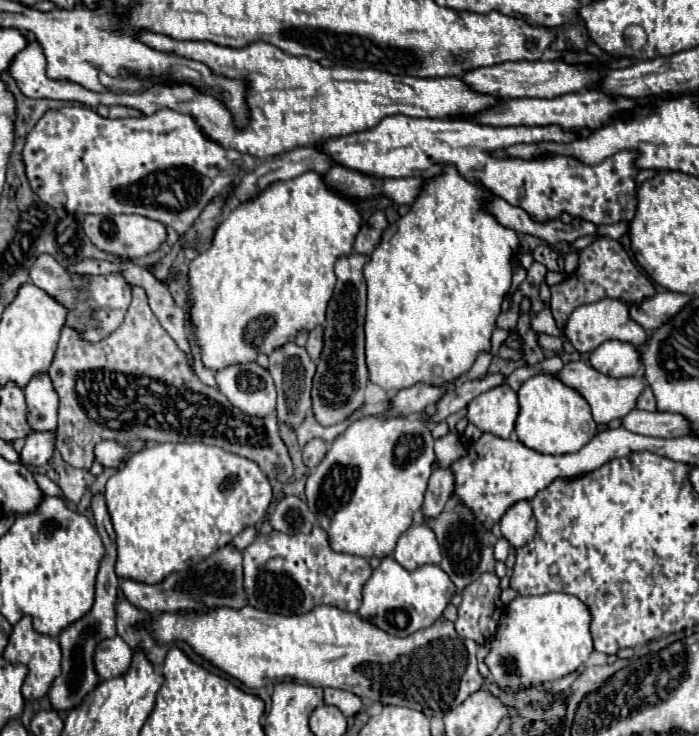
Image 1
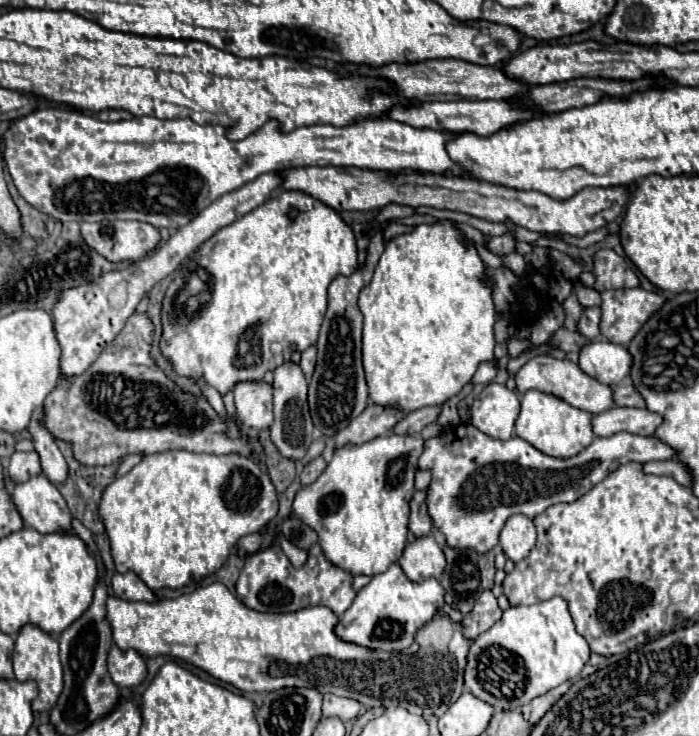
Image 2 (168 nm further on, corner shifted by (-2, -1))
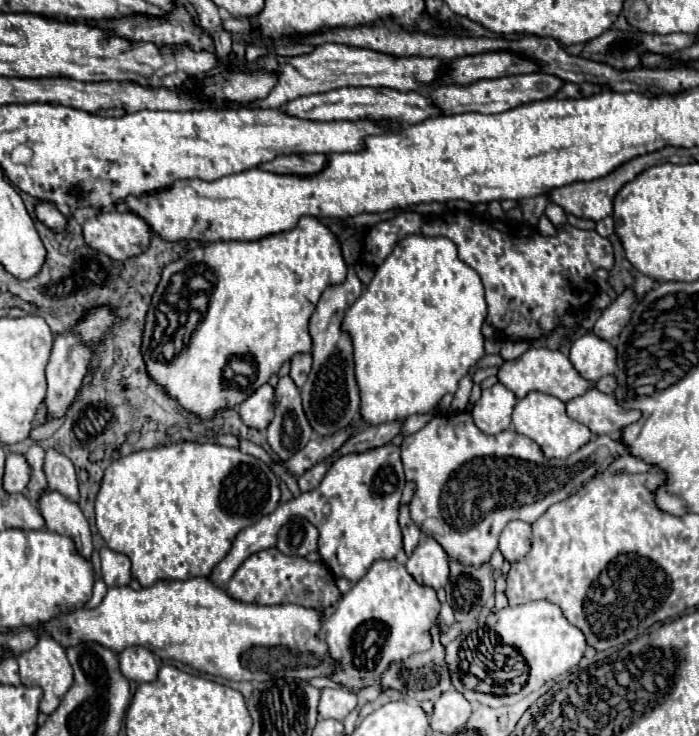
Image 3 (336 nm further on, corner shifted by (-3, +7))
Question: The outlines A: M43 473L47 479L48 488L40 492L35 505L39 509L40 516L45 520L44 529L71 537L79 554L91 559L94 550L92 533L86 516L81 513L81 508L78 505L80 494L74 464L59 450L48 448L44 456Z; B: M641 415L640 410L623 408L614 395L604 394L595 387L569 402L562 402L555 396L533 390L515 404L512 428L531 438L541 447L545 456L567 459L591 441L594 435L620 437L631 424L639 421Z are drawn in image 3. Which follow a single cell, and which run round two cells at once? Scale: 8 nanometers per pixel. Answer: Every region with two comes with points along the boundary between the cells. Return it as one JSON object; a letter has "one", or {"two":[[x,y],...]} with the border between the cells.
{"A":{"two":[[48,487],[57,489],[77,503]]},"B":{"two":[[566,402],[566,413],[582,423],[593,435]]}}

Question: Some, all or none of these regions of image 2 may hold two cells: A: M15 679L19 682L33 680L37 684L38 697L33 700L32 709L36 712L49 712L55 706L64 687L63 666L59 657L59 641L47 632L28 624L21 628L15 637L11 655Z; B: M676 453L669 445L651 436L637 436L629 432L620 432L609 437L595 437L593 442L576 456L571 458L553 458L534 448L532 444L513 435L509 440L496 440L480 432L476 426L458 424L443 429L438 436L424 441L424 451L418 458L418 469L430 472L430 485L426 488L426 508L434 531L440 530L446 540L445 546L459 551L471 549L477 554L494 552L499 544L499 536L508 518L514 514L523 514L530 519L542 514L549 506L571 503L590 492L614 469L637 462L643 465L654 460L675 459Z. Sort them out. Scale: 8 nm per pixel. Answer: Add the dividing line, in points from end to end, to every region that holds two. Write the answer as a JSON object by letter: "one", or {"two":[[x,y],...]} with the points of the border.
{"A":"one","B":"one"}

